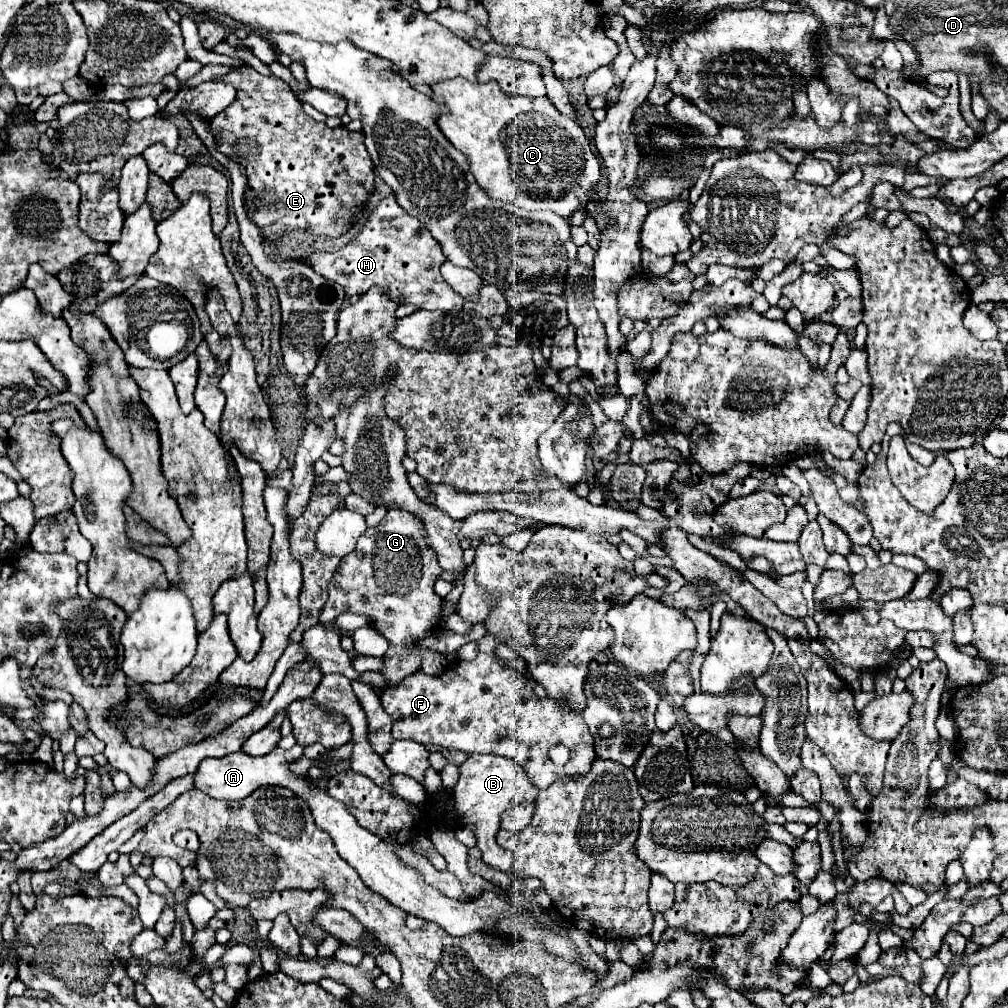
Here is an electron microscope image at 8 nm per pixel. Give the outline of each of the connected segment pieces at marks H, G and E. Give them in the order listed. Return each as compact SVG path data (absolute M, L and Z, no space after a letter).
M394 194L380 200L352 242L336 252L318 250L302 258L304 264L326 280L340 284L346 296L362 296L376 286L390 292L390 298L398 304L404 300L404 304L416 304L426 310L462 310L464 298L460 298L460 294L456 294L440 274L444 260L446 256L440 242L430 236L418 218L400 208Z
M388 510L386 518L376 528L368 528L358 538L356 550L340 560L328 584L328 600L320 612L320 622L334 622L344 612L362 614L390 642L380 670L386 678L386 686L374 688L376 694L420 672L422 654L426 650L420 648L420 644L436 632L436 626L440 628L442 620L442 598L434 592L434 582L442 572L434 550L424 542L422 522L404 510Z
M244 66L218 80L232 82L238 94L232 106L210 120L210 128L216 136L220 152L246 168L248 216L258 224L260 236L276 240L276 236L296 228L306 228L316 236L328 238L344 234L348 226L358 218L358 206L362 206L368 200L368 194L374 190L374 166L364 146L364 134L348 132L344 126L328 128L324 122L312 120L302 110L302 102L296 98L290 86L274 74L264 76L250 66Z

